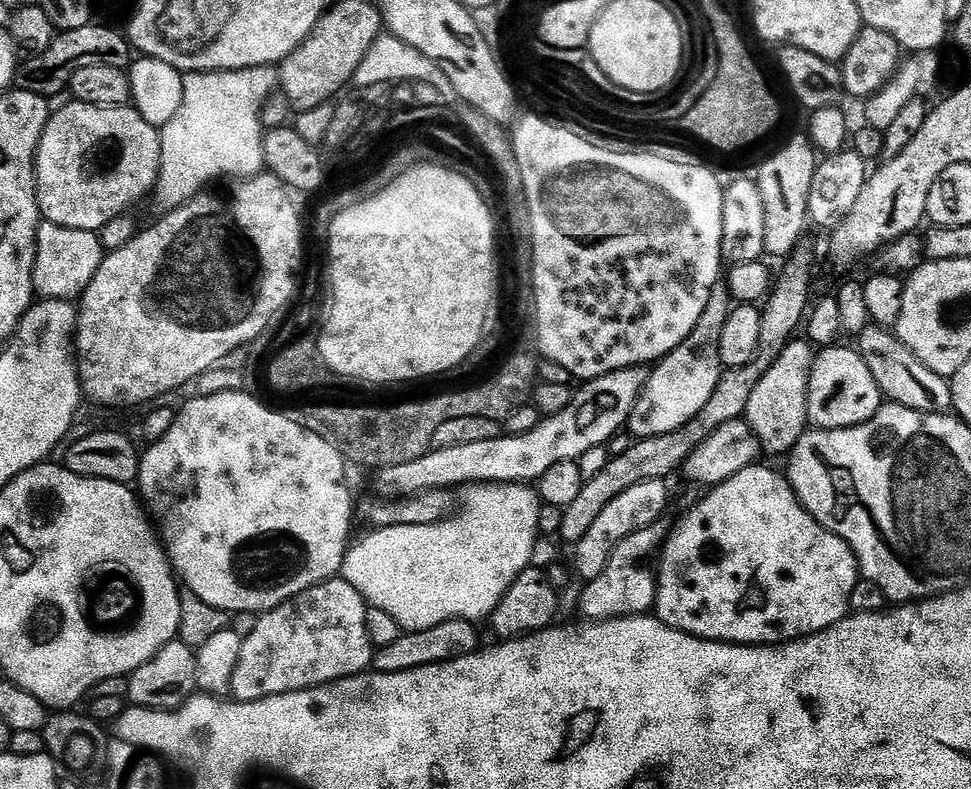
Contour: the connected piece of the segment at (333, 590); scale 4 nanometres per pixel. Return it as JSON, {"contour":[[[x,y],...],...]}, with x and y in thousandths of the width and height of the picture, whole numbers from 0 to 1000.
{"contour":[[[343,733],[332,738],[327,743],[319,743],[319,748],[311,748],[308,759],[311,762],[309,764],[313,766],[306,764],[304,767],[304,769],[306,768],[305,782],[303,782],[302,786],[299,773],[300,769],[298,769],[297,766],[291,766],[282,773],[271,777],[271,779],[268,781],[266,793],[262,793],[260,802],[251,807],[251,812],[249,814],[249,829],[247,830],[249,838],[249,856],[245,862],[245,877],[247,872],[248,880],[251,881],[248,883],[260,885],[266,880],[267,886],[273,887],[274,885],[282,885],[290,880],[299,880],[301,876],[314,877],[320,872],[333,872],[336,867],[345,867],[347,862],[359,862],[361,857],[376,856],[376,853],[384,845],[385,817],[381,814],[381,804],[377,804],[377,778],[379,777],[380,769],[376,766],[373,753],[369,753],[369,748],[365,748],[365,743],[360,743],[360,738],[356,738],[352,733]]]}

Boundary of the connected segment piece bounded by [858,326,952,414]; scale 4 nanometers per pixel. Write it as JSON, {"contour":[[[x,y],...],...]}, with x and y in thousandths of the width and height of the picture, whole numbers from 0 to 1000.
{"contour":[[[901,413],[888,418],[884,427],[884,445],[892,464],[896,464],[896,474],[900,474],[900,484],[904,484],[907,503],[946,522],[972,525],[980,517],[977,483],[950,464],[943,450],[918,420]]]}

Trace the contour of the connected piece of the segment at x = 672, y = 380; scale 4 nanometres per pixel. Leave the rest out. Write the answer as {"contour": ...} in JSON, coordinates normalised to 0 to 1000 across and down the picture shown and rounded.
{"contour":[[[735,373],[723,398],[719,403],[719,413],[691,449],[685,451],[667,473],[667,488],[659,496],[657,510],[649,525],[645,542],[652,548],[652,554],[664,558],[682,550],[690,550],[727,515],[735,499],[735,489],[739,489],[744,463],[739,449],[739,432],[744,428],[742,416],[746,412],[747,392],[742,392],[742,375]]]}

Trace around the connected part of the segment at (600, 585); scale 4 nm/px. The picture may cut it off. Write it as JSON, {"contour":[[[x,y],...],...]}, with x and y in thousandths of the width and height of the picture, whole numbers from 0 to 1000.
{"contour":[[[677,662],[660,674],[654,674],[649,682],[636,687],[636,692],[628,702],[624,712],[624,722],[616,728],[616,733],[605,736],[600,741],[601,752],[597,755],[597,776],[606,788],[617,786],[636,786],[646,781],[662,781],[670,777],[676,769],[676,741],[678,730],[675,724],[655,725],[655,715],[659,715],[671,698],[683,691],[686,683],[683,663]]]}

